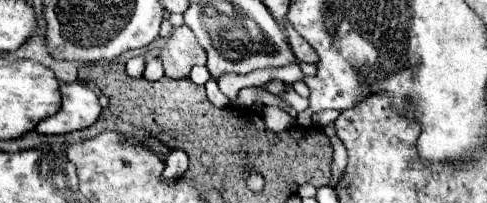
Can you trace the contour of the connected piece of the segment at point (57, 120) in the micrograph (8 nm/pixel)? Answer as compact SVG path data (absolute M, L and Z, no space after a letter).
M81 82L61 84L61 108L55 116L41 120L35 130L39 134L67 134L89 128L101 114L97 96Z

